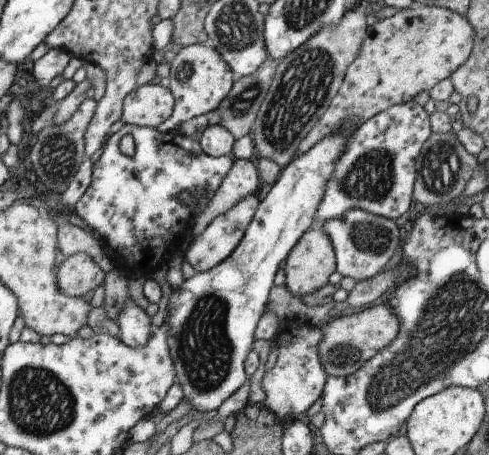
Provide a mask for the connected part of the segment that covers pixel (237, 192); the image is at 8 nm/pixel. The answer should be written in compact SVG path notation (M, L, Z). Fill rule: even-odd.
M233 159L229 171L223 177L221 184L213 193L206 206L195 214L193 219L193 236L199 229L204 229L209 221L222 212L228 211L235 203L238 203L248 194L257 189L259 183L258 172L253 160Z

